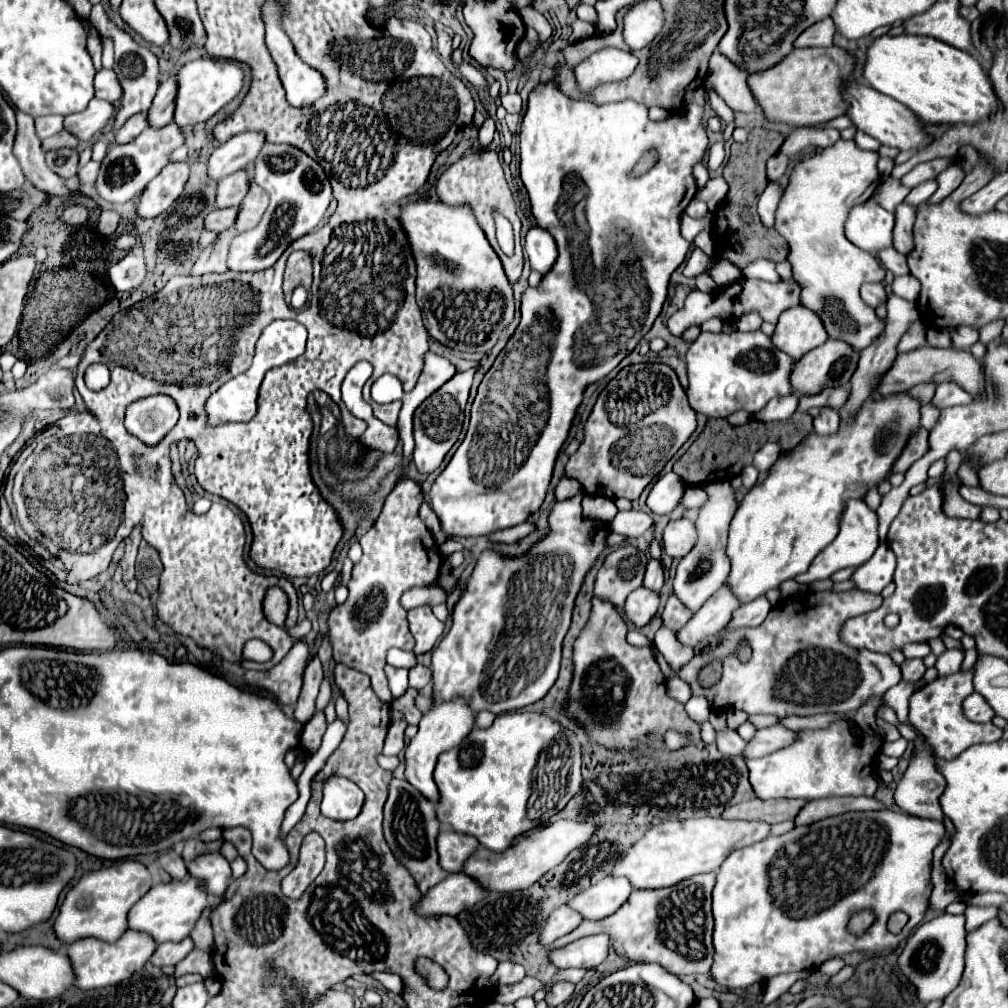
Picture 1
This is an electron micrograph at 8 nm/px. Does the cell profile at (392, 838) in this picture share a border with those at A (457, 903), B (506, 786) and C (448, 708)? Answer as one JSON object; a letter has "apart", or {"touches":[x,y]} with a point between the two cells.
{"A":{"touches":[436,884]},"B":{"touches":[435,815]},"C":{"touches":[418,790]}}

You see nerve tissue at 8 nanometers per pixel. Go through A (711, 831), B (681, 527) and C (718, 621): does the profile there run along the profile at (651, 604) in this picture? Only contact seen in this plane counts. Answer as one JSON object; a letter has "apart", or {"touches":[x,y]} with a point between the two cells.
{"A":"apart","B":"apart","C":"apart"}

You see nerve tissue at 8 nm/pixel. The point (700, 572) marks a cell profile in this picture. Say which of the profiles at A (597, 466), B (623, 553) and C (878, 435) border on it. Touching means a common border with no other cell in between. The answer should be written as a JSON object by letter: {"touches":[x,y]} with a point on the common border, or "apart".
{"A":"apart","B":"apart","C":{"touches":[727,543]}}

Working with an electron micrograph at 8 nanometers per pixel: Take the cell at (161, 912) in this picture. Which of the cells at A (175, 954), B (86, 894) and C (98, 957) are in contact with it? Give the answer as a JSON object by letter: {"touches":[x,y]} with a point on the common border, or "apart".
{"A":{"touches":[173,941]},"B":{"touches":[135,903]},"C":{"touches":[144,933]}}

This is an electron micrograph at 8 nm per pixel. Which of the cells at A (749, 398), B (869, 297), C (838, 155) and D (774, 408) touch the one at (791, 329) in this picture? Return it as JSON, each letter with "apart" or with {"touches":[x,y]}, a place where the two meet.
{"A":{"touches":[779,349]},"B":"apart","C":{"touches":[818,317]},"D":"apart"}

